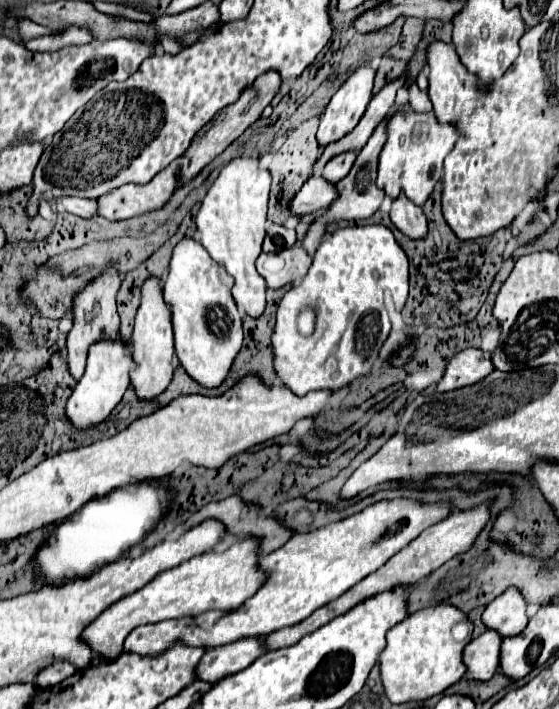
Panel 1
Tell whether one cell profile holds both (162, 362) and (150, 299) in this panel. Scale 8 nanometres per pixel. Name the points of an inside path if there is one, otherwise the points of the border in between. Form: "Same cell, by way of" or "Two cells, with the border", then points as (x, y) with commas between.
Same cell, by way of (150, 331)

